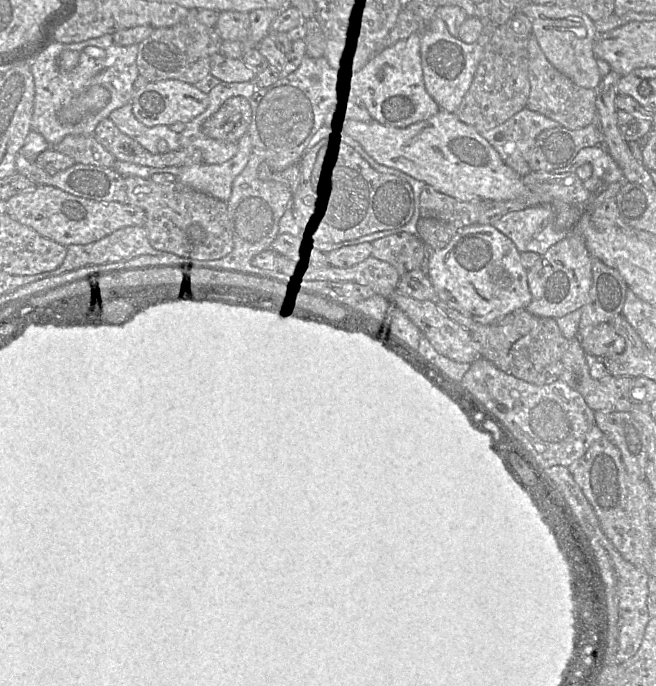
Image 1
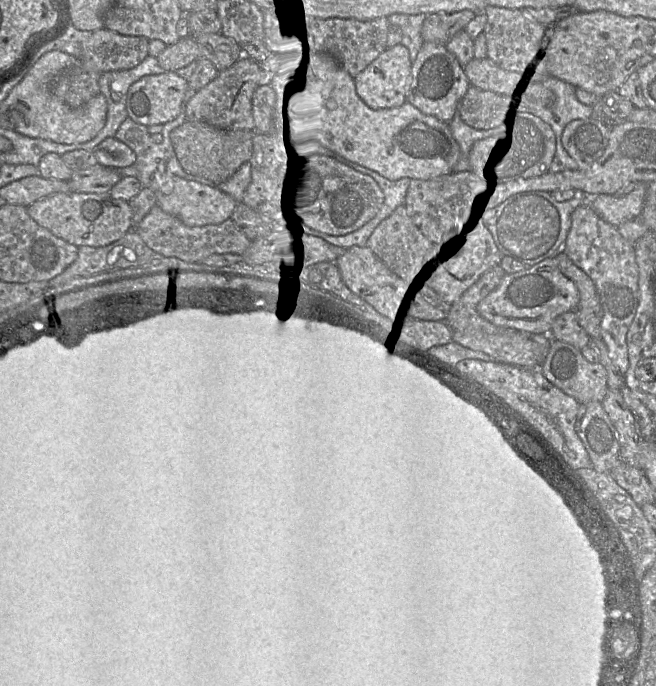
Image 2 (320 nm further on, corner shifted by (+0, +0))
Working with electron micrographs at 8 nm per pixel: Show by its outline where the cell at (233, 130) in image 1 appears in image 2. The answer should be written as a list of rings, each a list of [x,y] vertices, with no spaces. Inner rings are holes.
[[[186,121],[170,133],[170,140],[184,170],[201,177],[199,182],[216,187],[250,161],[255,134],[254,131],[222,130],[204,122]]]

